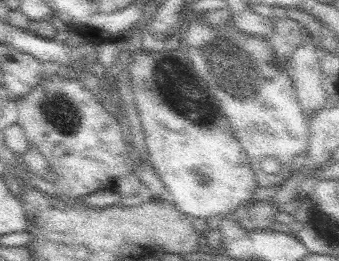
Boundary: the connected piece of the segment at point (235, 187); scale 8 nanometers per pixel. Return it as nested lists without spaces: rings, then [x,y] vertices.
[[[177,48],[175,52],[145,52],[145,54],[137,50],[131,54],[123,54],[123,60],[129,66],[127,74],[131,80],[135,106],[141,120],[139,128],[143,128],[143,136],[149,152],[147,160],[151,162],[157,176],[161,178],[165,190],[173,196],[173,204],[177,206],[177,210],[181,210],[191,218],[239,216],[239,210],[249,204],[253,192],[257,190],[255,172],[251,168],[249,156],[239,146],[239,142],[235,142],[229,122],[225,114],[219,110],[219,102],[211,98],[211,92],[207,90],[201,76],[197,76],[197,72],[193,70],[185,50]]]

